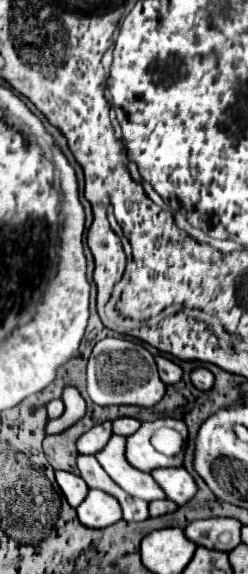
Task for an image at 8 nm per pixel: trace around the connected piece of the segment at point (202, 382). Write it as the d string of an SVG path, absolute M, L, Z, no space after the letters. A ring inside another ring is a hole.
M199 367L199 369L195 369L195 371L191 373L191 381L193 381L193 385L197 385L197 389L209 391L209 389L213 389L215 377L213 377L213 373L207 371L205 367Z

